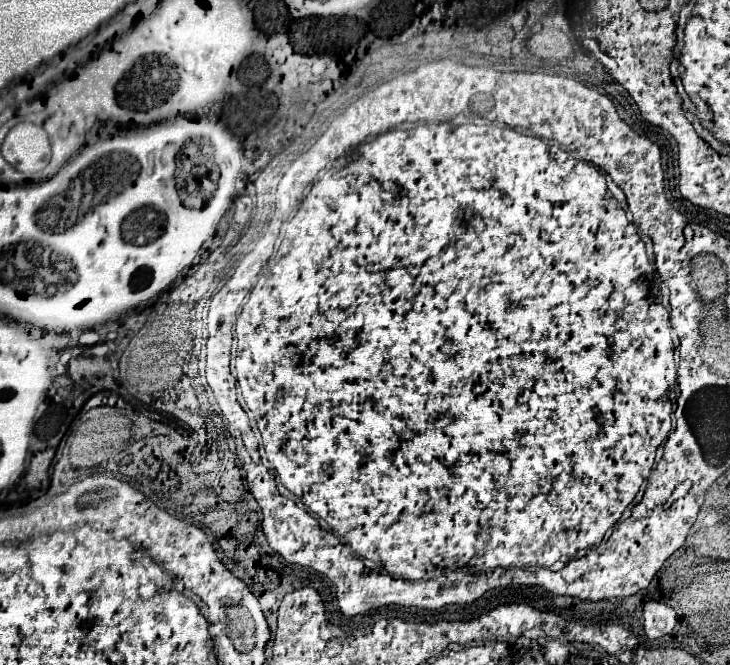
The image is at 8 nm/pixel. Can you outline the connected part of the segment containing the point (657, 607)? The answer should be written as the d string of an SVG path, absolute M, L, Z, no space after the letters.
M649 600L643 606L643 628L647 638L655 640L670 634L676 623L677 614L671 606L657 600Z

